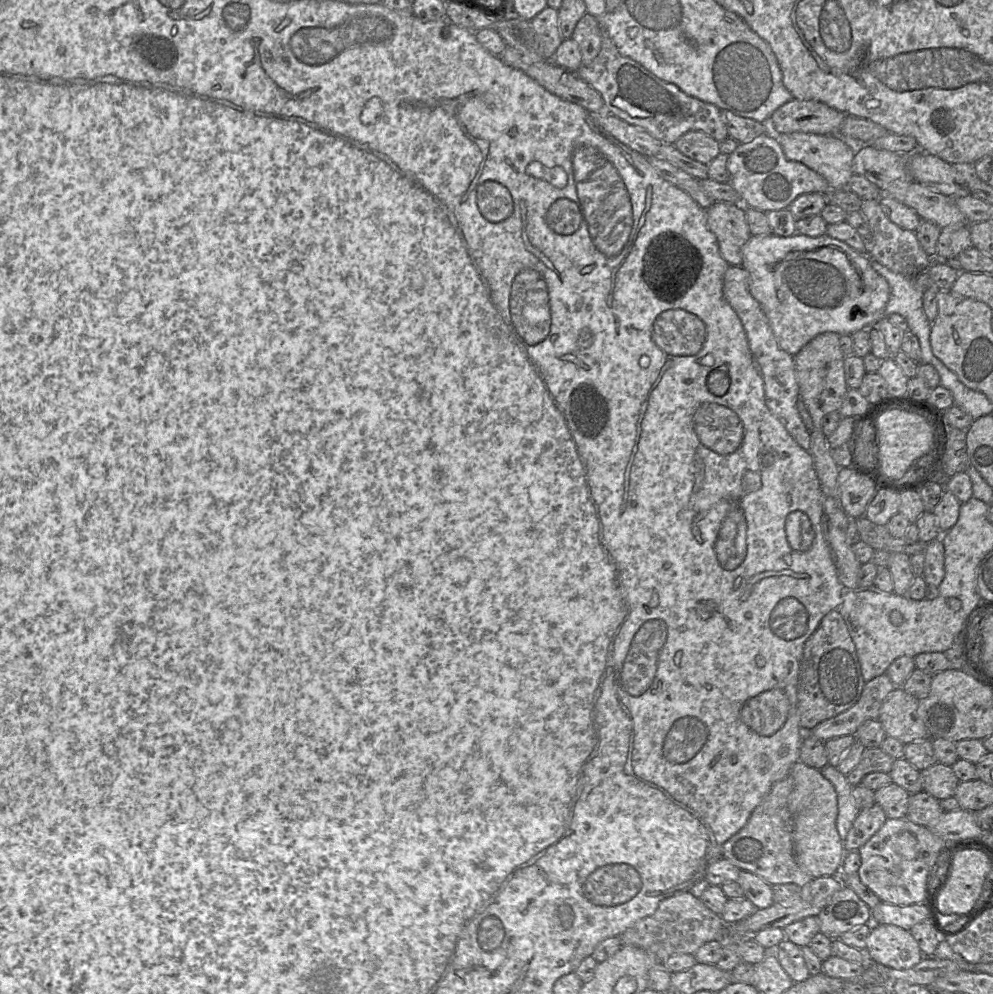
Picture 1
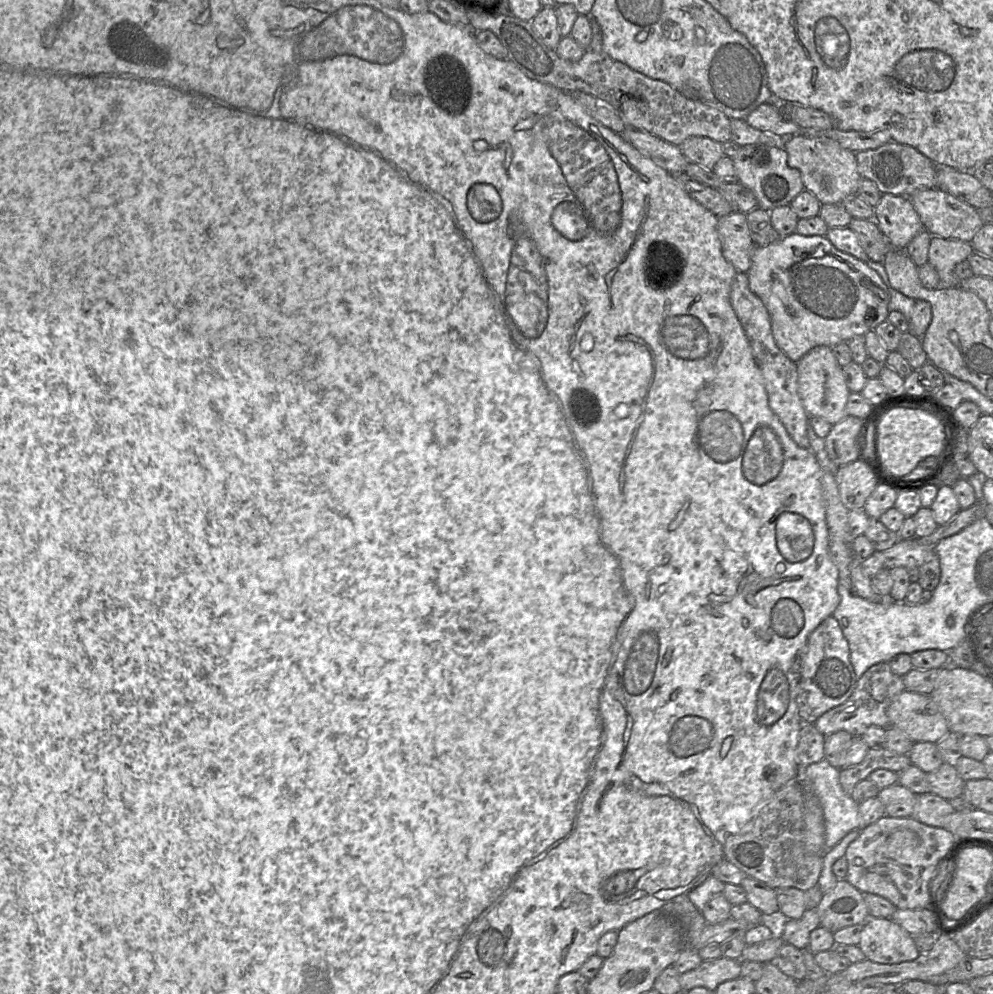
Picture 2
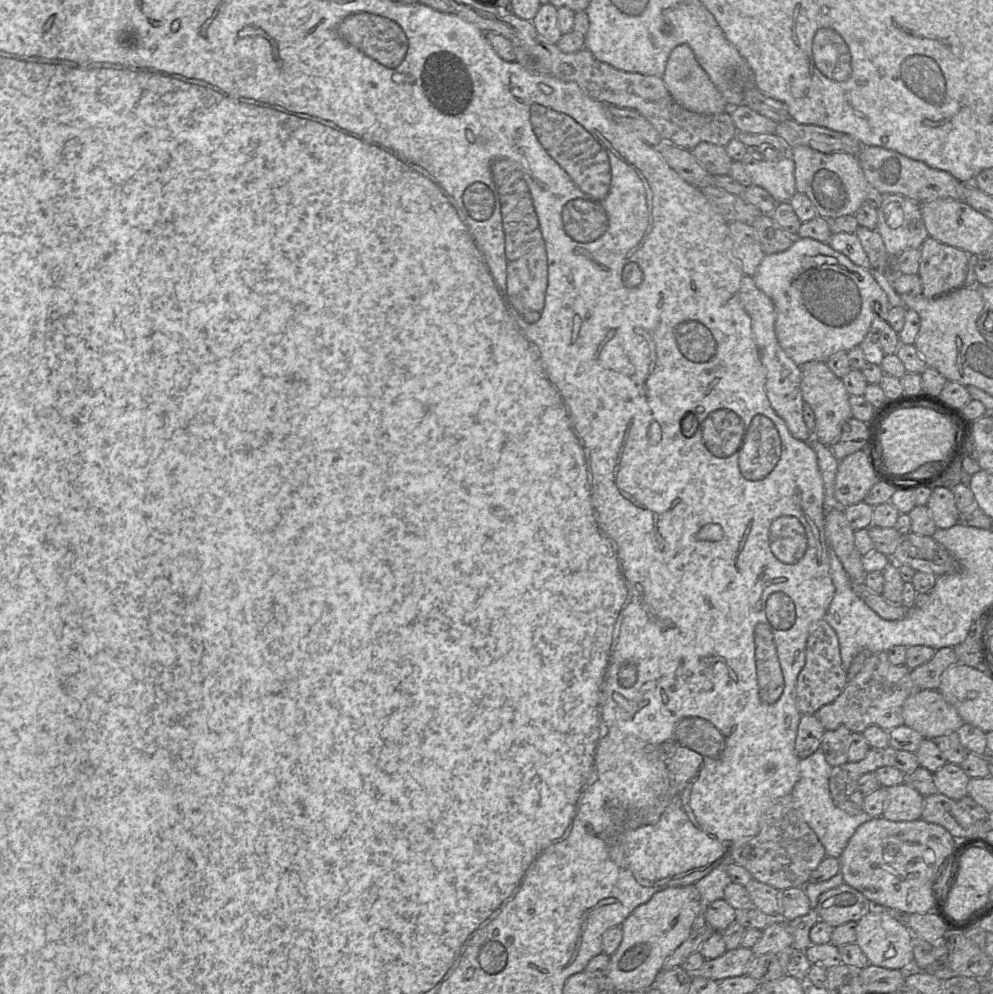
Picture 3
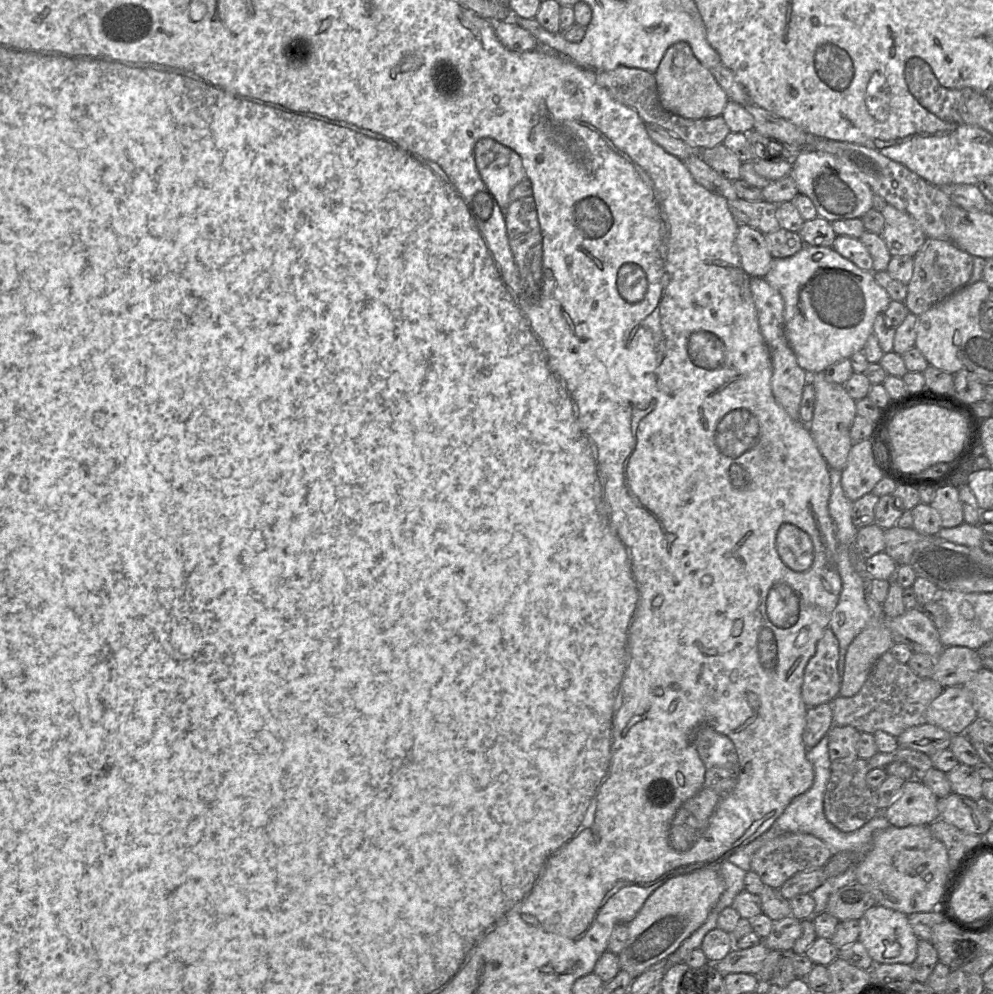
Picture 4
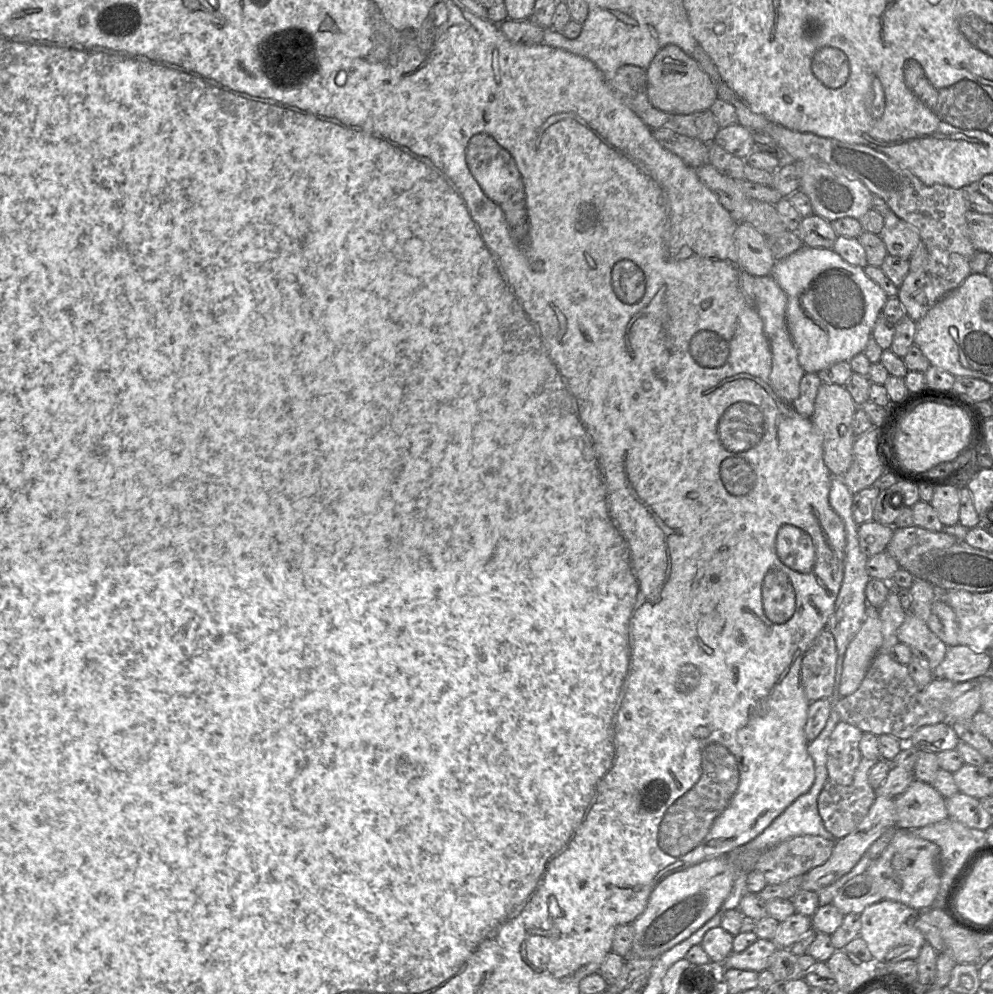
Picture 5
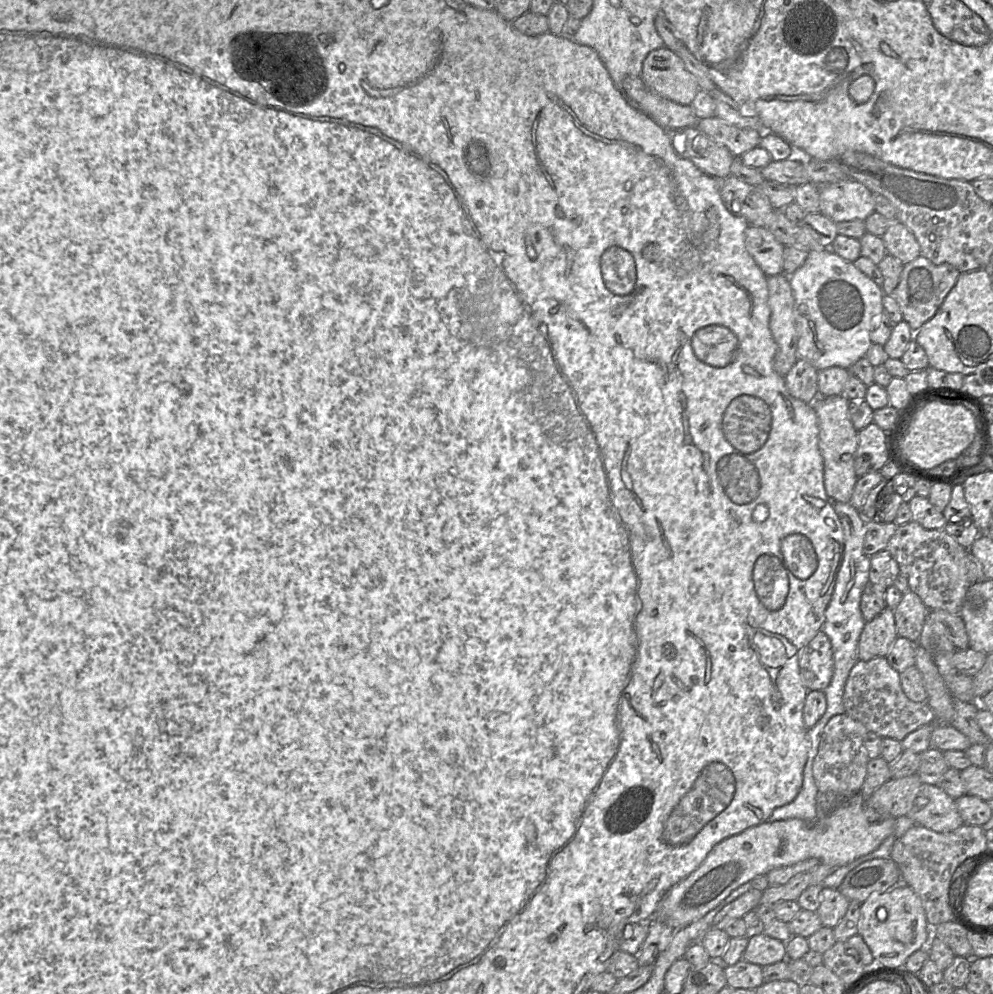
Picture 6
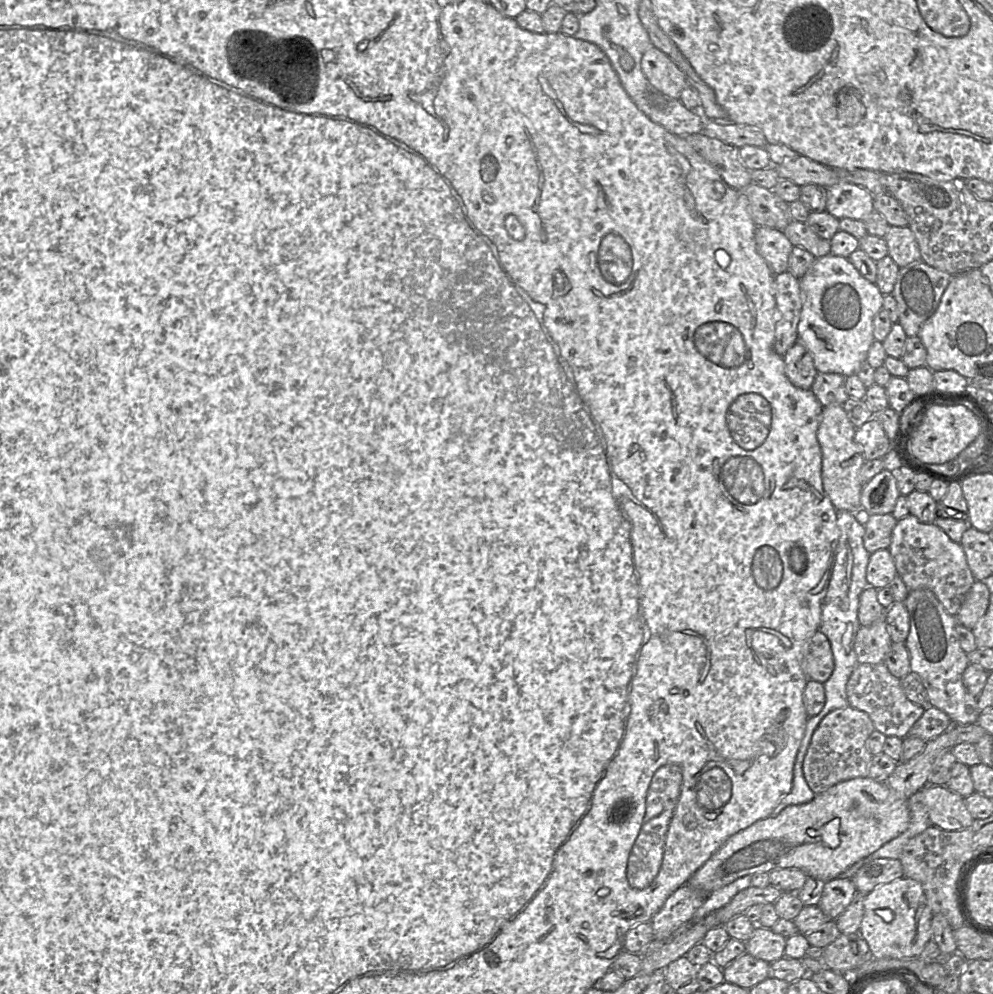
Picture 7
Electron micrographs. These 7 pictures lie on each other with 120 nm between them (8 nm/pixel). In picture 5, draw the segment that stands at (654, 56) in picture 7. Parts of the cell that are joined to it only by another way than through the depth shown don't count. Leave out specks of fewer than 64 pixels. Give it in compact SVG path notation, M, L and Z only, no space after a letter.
M677 45L662 48L646 70L646 88L651 104L673 114L693 114L710 110L716 101L717 88L709 75L690 55Z

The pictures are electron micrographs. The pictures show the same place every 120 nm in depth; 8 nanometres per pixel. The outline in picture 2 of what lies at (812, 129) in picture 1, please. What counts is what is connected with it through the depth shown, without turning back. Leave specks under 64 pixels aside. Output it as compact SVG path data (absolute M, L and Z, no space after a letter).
M774 103L761 104L745 120L757 130L771 132L786 139L801 133L801 128L797 124L785 120L780 115Z

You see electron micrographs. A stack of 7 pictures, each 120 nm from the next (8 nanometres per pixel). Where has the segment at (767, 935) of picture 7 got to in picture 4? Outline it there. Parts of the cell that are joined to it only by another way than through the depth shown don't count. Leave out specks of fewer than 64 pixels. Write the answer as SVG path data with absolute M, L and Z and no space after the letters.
M762 941L747 949L733 948L724 959L712 964L723 977L731 973L757 976L770 951Z

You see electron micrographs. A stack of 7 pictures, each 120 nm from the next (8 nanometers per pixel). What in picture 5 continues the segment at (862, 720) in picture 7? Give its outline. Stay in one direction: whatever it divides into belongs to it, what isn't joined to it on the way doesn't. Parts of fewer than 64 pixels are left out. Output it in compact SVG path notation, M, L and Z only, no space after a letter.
M839 721L833 729L827 747L828 781L848 786L854 779L862 755L859 748L863 732L847 722Z

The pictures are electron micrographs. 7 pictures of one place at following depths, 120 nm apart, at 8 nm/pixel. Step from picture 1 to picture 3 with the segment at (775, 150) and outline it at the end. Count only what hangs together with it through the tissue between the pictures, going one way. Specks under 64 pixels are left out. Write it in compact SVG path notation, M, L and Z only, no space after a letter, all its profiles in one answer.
M747 152L741 162L750 176L752 184L764 188L778 204L788 202L796 193L795 164L790 157L775 161L766 161L758 160Z

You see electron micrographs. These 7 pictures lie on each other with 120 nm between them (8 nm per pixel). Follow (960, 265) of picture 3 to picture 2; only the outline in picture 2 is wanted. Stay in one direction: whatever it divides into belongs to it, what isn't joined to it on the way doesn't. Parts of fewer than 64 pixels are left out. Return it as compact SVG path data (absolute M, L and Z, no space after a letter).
M933 236L928 251L928 263L939 275L939 287L950 288L959 286L955 276L958 263L967 260L974 253L971 242L944 239Z

